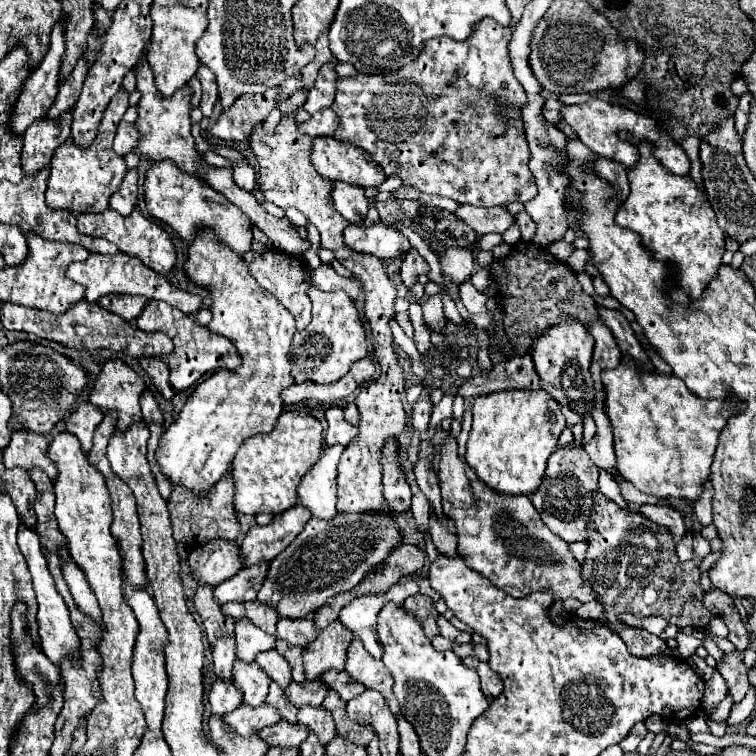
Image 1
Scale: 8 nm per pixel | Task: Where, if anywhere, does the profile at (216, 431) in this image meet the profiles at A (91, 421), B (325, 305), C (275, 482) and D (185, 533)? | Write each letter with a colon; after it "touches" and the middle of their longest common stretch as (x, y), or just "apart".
A: apart
B: touches (289, 358)
C: touches (254, 435)
D: touches (210, 487)

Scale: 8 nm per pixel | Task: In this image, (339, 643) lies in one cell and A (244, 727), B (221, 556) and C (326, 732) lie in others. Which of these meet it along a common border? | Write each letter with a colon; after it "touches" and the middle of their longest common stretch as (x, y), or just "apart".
A: apart
B: apart
C: apart

